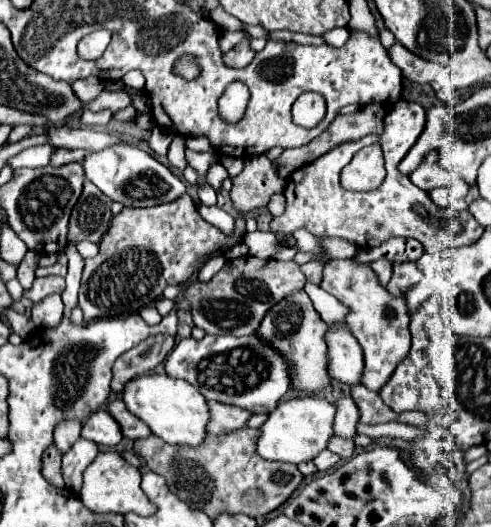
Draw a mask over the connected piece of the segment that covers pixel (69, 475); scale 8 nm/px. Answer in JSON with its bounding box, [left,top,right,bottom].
[62,438,98,494]

